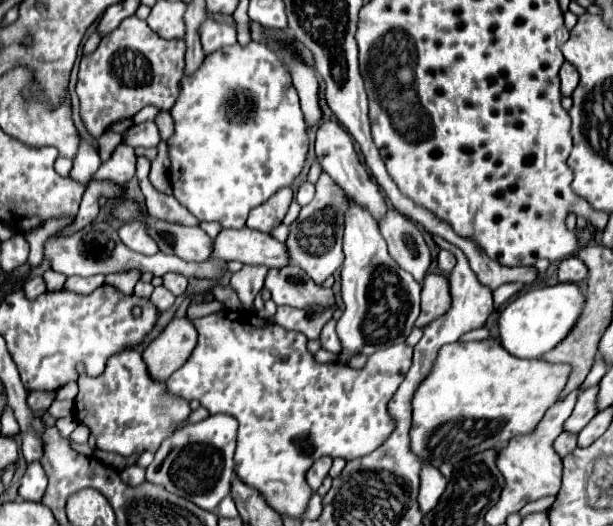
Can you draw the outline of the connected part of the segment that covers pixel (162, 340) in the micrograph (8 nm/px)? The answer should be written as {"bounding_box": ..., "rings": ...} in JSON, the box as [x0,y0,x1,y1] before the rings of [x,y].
{"bounding_box":[142,318,196,382],"rings":[[[176,318],[172,320],[158,338],[154,338],[142,352],[142,360],[150,372],[150,376],[156,380],[156,382],[166,382],[166,378],[178,370],[190,356],[190,352],[194,350],[196,346],[196,330],[192,326],[192,322],[188,318]]]}

